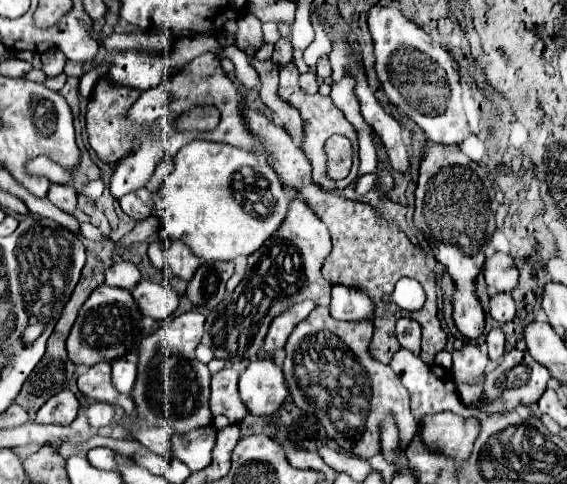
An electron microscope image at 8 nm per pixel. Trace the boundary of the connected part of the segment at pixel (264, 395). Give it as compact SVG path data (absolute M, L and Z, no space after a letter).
M256 359L240 373L240 397L254 415L276 413L286 395L282 369L272 359Z

